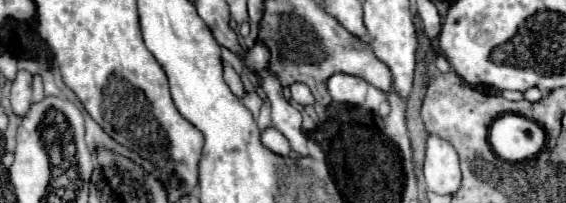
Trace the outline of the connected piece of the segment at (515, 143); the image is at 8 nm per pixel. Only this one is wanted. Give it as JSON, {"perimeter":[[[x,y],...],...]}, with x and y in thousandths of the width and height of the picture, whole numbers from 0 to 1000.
{"perimeter":[[[894,557],[867,616],[864,704],[885,783],[903,803],[928,793],[959,744],[963,635],[920,567]]]}

